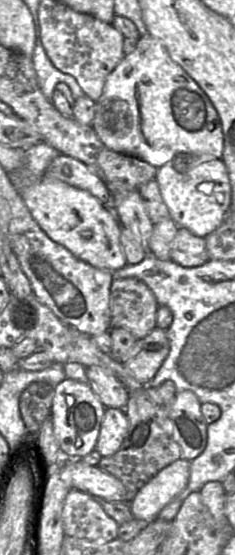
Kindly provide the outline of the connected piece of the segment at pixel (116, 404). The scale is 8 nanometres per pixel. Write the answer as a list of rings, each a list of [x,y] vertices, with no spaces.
[[[92,365],[86,367],[86,376],[92,390],[106,408],[125,409],[130,392],[112,373]]]

